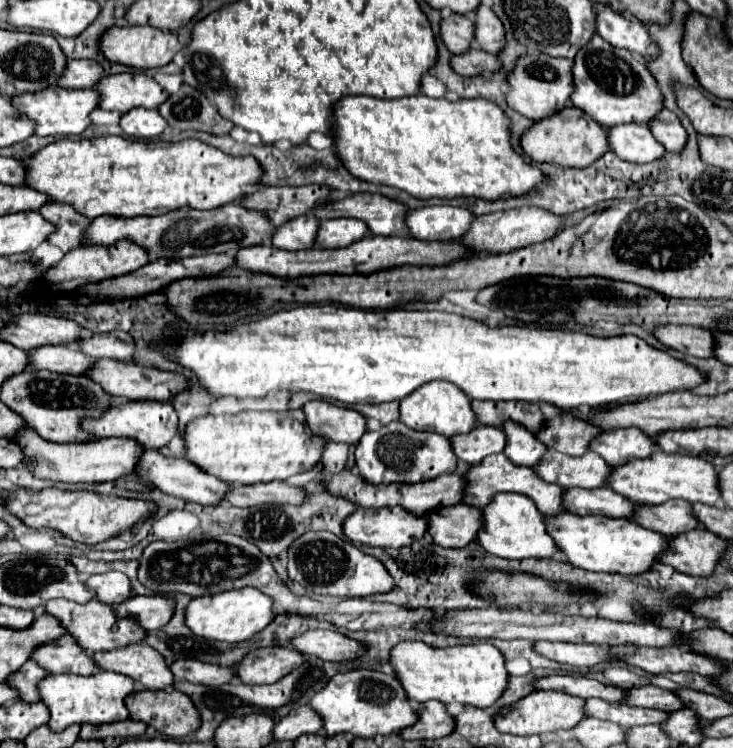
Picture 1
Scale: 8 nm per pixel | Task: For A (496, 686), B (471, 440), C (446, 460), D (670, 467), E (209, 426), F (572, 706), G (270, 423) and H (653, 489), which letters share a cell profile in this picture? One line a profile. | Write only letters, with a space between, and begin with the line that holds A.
A
B
C
D H
E G
F

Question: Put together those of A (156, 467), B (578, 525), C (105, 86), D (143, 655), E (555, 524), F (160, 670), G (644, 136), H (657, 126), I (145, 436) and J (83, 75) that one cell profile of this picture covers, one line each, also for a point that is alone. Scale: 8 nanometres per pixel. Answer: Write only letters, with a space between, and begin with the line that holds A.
A
B E
C
D F
G
H
I
J

